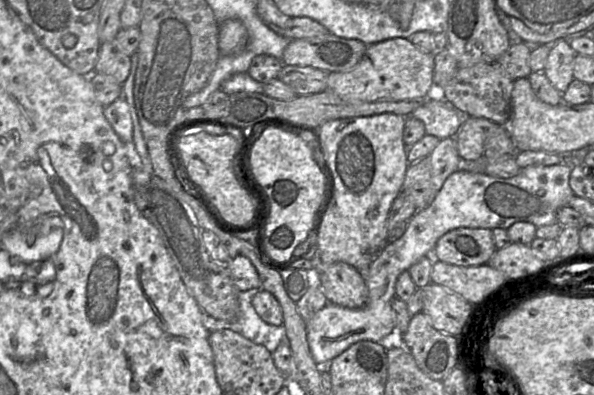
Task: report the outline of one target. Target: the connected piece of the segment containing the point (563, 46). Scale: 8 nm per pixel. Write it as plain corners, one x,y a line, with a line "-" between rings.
562,40
550,46
543,72
551,84
562,94
574,79
573,67
576,55
569,40

